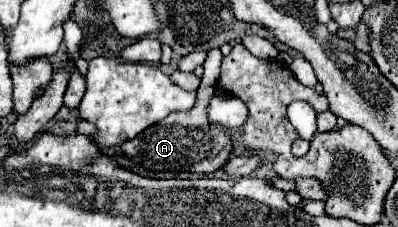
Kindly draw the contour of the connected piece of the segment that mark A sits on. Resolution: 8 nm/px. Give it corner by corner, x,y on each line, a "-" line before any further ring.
213,49
207,53
207,59
203,63
205,73
201,77
201,85
197,89
197,103
187,113
171,113
161,123
155,123
147,127
141,135
137,135
131,141
125,141
121,145
121,151
125,157
129,157
135,165
143,167
147,171
147,177
157,179
169,179
175,177
175,173
189,171
189,173
213,173
231,155
231,137
227,129
221,129
219,125
213,125
207,121
207,105
209,99
215,93
215,81
219,77
219,65
221,65
221,51

